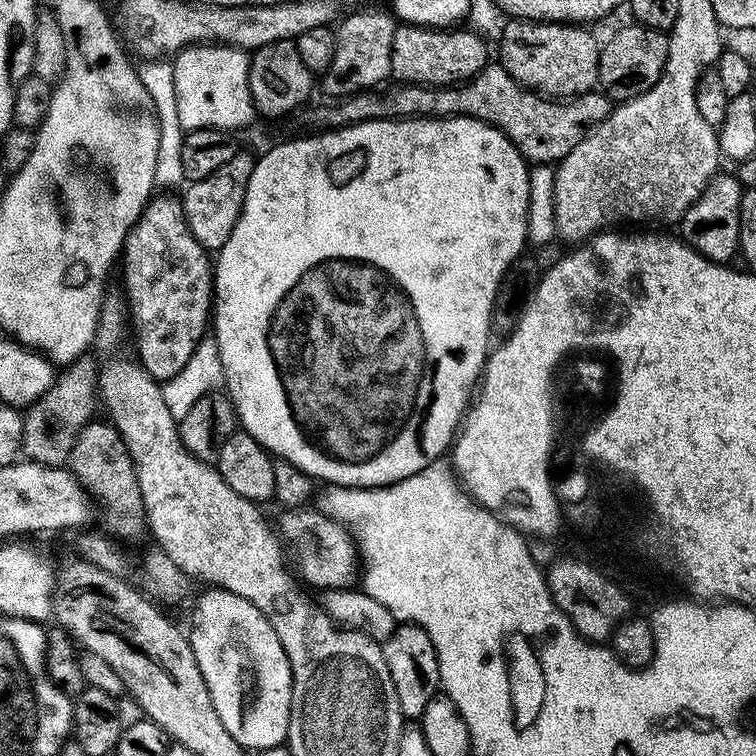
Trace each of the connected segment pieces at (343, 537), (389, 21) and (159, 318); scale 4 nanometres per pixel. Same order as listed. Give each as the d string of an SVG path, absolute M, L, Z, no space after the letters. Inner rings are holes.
M312 506L284 510L280 513L282 514L280 524L278 523L278 535L285 549L290 550L295 571L305 585L307 585L306 583L313 584L314 587L320 588L319 590L327 590L352 588L355 580L357 583L356 541L352 539L351 532L344 525ZM294 559L296 559L296 564Z
M362 10L337 26L334 56L321 77L322 88L329 99L344 99L354 93L377 89L388 76L391 77L390 50L393 49L397 27L395 17L386 10Z
M172 194L153 195L124 240L122 295L130 321L130 340L136 343L135 359L158 382L174 378L174 374L190 362L190 354L194 354L209 331L210 317L214 312L214 264L208 256L209 253L196 241L194 234L190 234L183 203L177 197L175 200Z

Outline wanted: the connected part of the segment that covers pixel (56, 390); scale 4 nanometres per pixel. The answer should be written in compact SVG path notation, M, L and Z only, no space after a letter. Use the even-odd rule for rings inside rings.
M85 354L65 364L56 373L56 380L23 413L22 442L20 447L27 459L35 464L45 464L51 468L67 465L72 458L74 442L78 434L93 419L95 408L98 408L98 389L100 386L100 368Z

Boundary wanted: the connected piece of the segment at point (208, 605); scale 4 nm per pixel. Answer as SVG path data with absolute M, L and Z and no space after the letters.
M212 586L204 591L208 592L197 598L196 609L192 612L190 639L198 670L202 670L202 678L210 690L214 710L218 710L218 718L222 718L222 726L226 726L229 734L245 750L281 747L288 738L292 697L292 671L286 658L286 650L282 650L282 642L278 642L274 626L270 626L258 606L224 588Z

